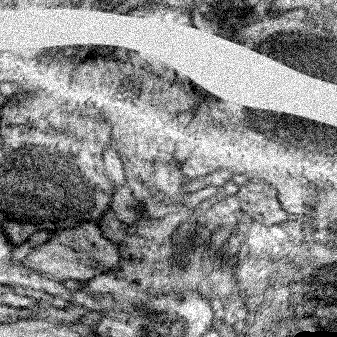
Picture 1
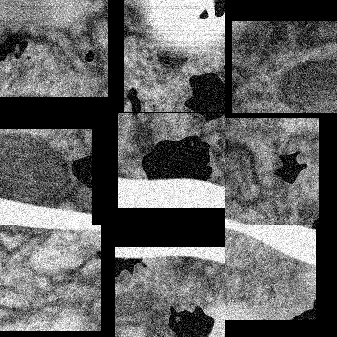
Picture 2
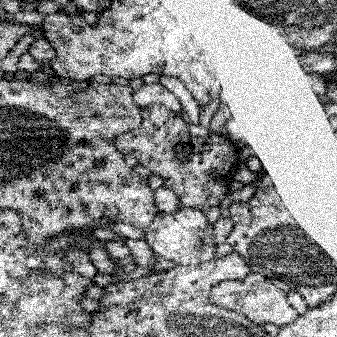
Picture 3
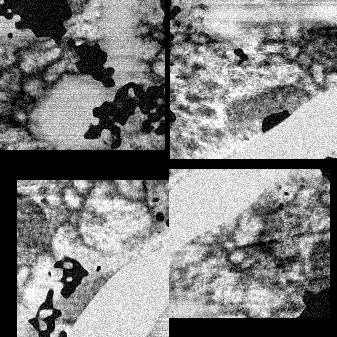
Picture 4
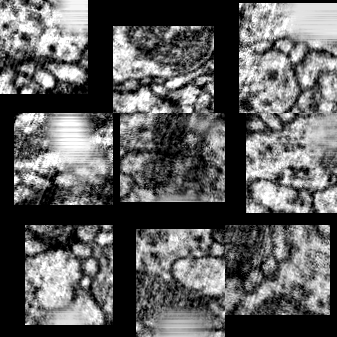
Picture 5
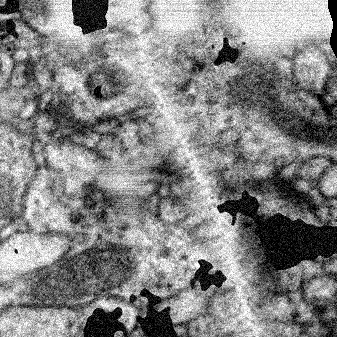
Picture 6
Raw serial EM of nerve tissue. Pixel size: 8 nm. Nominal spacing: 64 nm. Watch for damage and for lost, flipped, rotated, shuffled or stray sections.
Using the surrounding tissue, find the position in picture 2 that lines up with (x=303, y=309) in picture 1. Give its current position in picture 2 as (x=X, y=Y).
(x=287, y=310)

